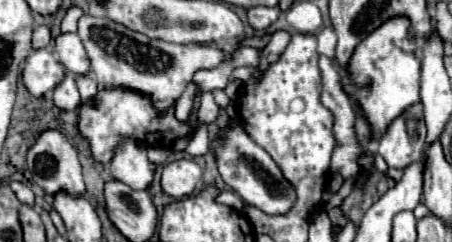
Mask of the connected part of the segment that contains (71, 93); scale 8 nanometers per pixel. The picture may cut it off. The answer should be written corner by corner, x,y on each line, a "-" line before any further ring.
66,75
62,79
62,83
54,89
52,93
52,101
56,107
64,109
64,111
74,111
78,105
80,105
80,93
78,93
78,87
76,87
76,81
74,81
74,75

